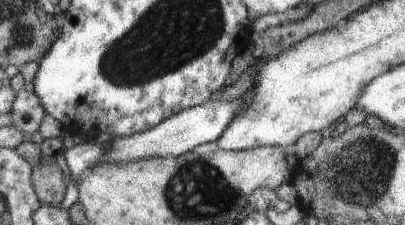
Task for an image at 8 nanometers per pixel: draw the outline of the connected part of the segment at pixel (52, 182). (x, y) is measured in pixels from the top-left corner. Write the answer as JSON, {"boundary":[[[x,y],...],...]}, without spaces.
{"boundary":[[[46,160],[31,167],[30,183],[40,205],[58,206],[64,197],[64,175],[53,160]]]}

